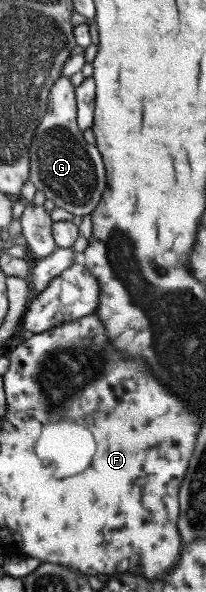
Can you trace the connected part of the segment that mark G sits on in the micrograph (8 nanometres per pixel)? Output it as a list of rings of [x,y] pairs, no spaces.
[[[62,75],[51,88],[49,107],[38,128],[36,139],[31,146],[31,179],[34,187],[42,191],[46,198],[52,200],[56,207],[70,212],[76,217],[92,215],[103,199],[107,188],[107,165],[97,145],[86,142],[79,127],[79,107],[76,87],[72,80]]]

